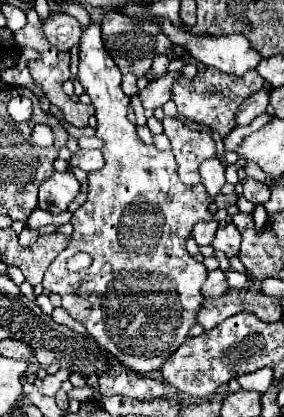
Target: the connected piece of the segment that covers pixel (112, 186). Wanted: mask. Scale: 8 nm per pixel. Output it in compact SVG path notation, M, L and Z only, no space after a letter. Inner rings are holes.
M90 24L82 38L80 38L80 72L78 72L78 78L84 86L84 90L88 92L90 100L92 100L92 106L96 110L96 118L98 118L98 126L96 126L96 136L104 140L104 148L102 148L102 154L106 158L106 166L98 172L90 172L88 174L88 200L74 212L72 216L72 226L74 226L74 234L72 234L72 240L70 240L70 246L66 250L62 250L58 254L58 258L48 266L46 274L44 274L44 280L42 280L42 286L48 288L50 292L54 294L60 294L62 298L62 308L74 318L78 320L80 324L86 326L88 334L92 338L96 338L98 346L108 350L112 356L116 356L122 364L130 366L134 372L138 374L148 374L152 370L160 370L164 358L168 358L168 354L172 354L172 350L178 350L182 346L182 342L188 338L188 330L196 324L196 316L198 316L198 310L204 302L204 296L200 294L200 286L204 284L206 280L206 266L196 262L196 258L192 258L188 252L186 252L186 238L190 236L192 232L192 226L200 220L216 220L216 222L222 222L226 218L226 210L230 204L236 202L236 194L218 194L216 198L208 198L206 190L204 190L204 184L196 184L196 186L186 186L184 182L180 182L178 178L178 172L176 172L176 160L174 160L174 154L172 152L160 152L156 150L154 146L148 146L144 144L138 134L136 134L136 128L134 124L128 120L128 104L130 104L130 98L122 92L120 88L120 82L122 82L122 72L118 70L118 66L114 64L114 60L110 58L110 54L104 50L104 44L102 44L102 38L100 38L100 24ZM76 252L88 252L90 256L94 256L94 262L84 268L84 270L78 270L78 272L70 272L66 268L66 262L70 256L74 256Z

